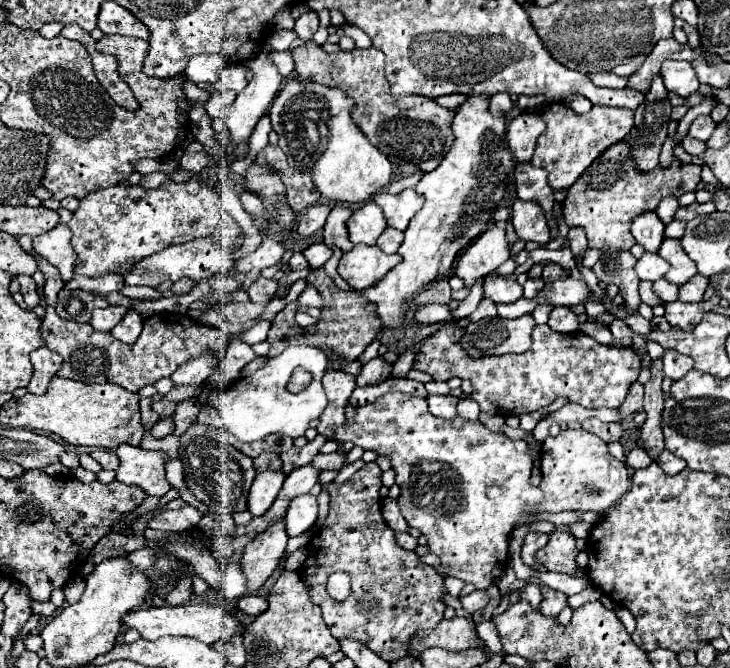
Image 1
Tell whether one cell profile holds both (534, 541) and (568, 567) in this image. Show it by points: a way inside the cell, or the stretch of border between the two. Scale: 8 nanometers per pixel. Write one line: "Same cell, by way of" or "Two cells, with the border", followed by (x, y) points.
Two cells, with the border (537, 562), (536, 552), (540, 551), (542, 548), (544, 548), (544, 546), (546, 546), (546, 544), (548, 544), (548, 540), (550, 540), (550, 534)

